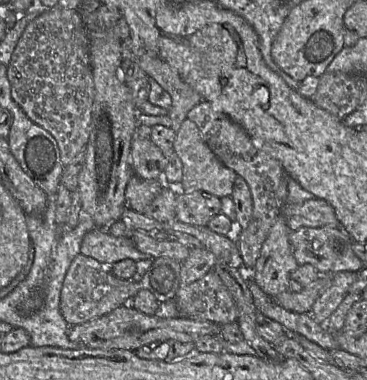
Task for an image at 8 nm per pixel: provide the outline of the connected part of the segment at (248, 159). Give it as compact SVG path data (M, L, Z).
M202 101L194 106L188 112L187 119L198 126L204 141L218 159L226 167L235 171L238 176L244 178L250 188L253 199L251 220L247 228L235 231L242 265L246 269L253 269L262 245L269 235L276 217L280 214L282 205L277 202L276 191L286 173L277 159L257 146L239 124L232 121L226 114L215 111L209 102Z

